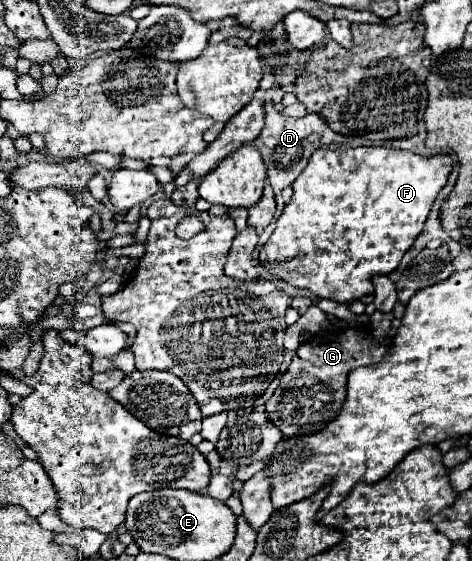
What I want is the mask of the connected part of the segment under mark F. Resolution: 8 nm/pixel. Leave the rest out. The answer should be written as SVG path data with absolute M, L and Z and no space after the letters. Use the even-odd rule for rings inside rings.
M341 144L335 150L315 150L305 170L293 182L293 198L279 216L273 234L261 246L259 262L273 276L293 286L309 288L319 298L349 304L365 294L373 294L371 276L389 274L399 266L403 254L423 230L451 168L453 160L449 154L419 156L397 148L351 148L347 144Z

